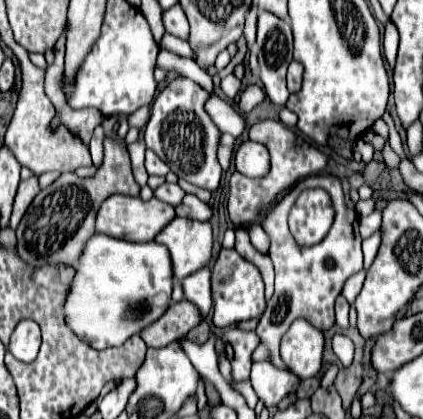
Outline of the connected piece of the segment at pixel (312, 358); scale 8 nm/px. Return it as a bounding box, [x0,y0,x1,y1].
[281,321,323,379]

